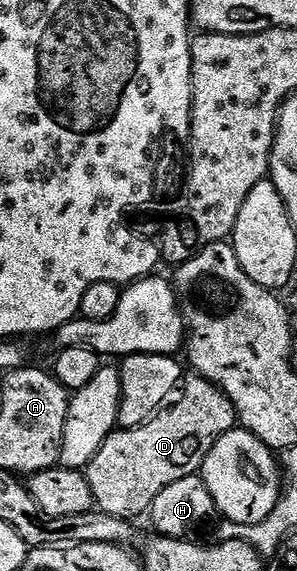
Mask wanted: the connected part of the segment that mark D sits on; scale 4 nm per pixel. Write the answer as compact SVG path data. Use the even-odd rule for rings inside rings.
M188 374L174 402L164 405L149 422L142 423L140 427L112 431L110 437L101 445L97 457L93 457L93 461L85 468L87 480L93 489L96 508L106 515L128 521L135 521L138 515L146 516L153 505L153 497L157 497L157 493L161 493L165 485L173 485L173 481L181 481L181 477L196 474L202 468L209 449L213 449L221 436L236 430L236 427L235 410L227 394L205 377Z

